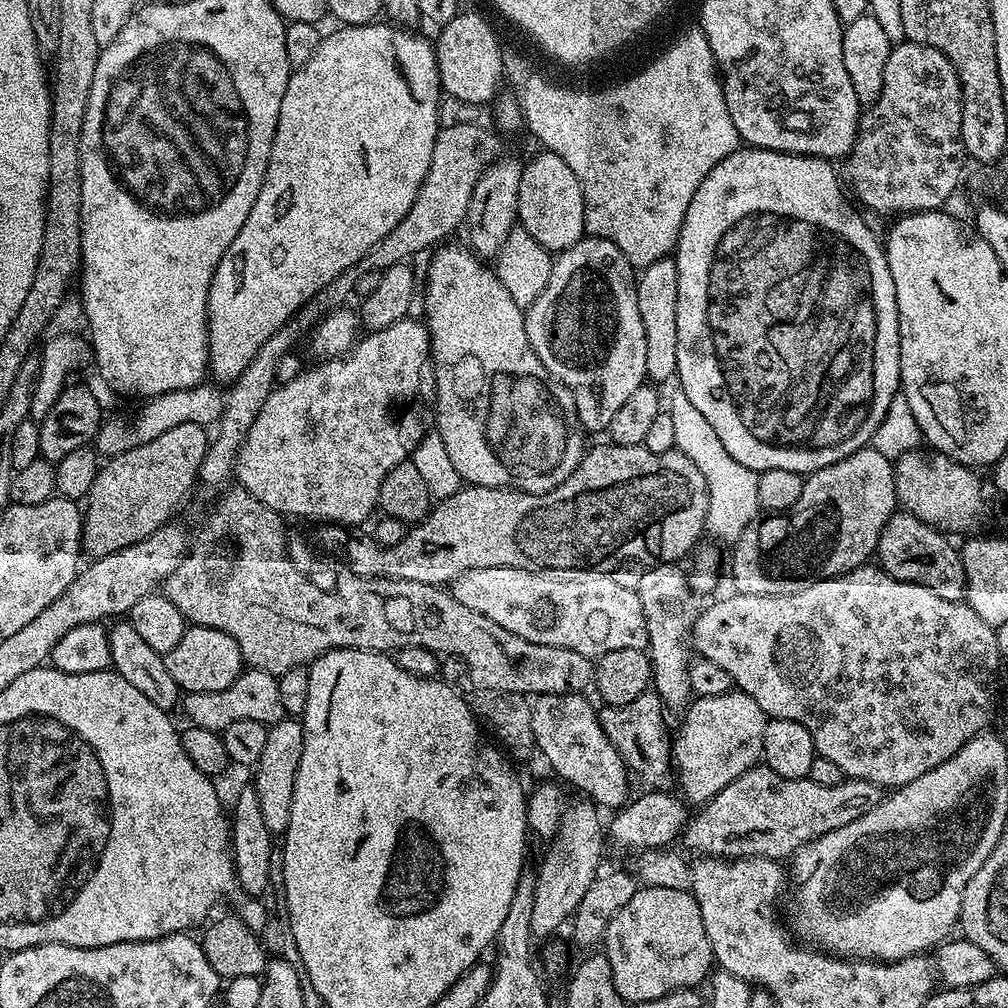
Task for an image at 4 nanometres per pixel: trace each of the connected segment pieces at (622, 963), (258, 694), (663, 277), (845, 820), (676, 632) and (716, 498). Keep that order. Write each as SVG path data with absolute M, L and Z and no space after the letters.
M641 887L610 918L604 931L602 954L610 962L610 974L618 994L633 1005L662 998L680 988L696 988L709 979L714 968L712 947L706 938L706 926L702 926L702 914L691 891L670 890L669 888Z
M245 667L226 690L210 690L209 692L190 692L183 697L182 709L188 715L188 724L202 726L202 730L214 730L223 733L226 726L234 722L262 722L269 726L285 719L282 697L278 694L278 679L266 670Z
M671 255L658 262L650 262L639 273L638 312L642 314L642 326L646 330L647 377L656 384L672 378L678 366L678 266Z
M761 762L755 768L746 770L738 778L734 778L734 782L730 782L730 786L726 786L722 790L718 790L718 794L714 794L714 798L709 800L707 804L699 809L700 812L691 817L682 833L682 841L690 851L696 852L700 856L718 856L721 858L747 858L750 856L761 856L762 858L770 858L777 862L787 861L795 856L796 851L802 846L806 846L810 842L814 842L818 838L822 838L822 834L830 834L830 830L838 830L842 826L850 826L850 822L854 822L854 818L862 818L862 814L870 814L870 810L874 810L874 806L878 806L882 799L882 789L874 782L866 782L865 780L853 780L846 778L842 782L838 782L838 786L818 786L818 782L807 778L799 780L798 778L782 778L782 774L778 774L774 770L770 770L767 764Z
M679 563L657 564L645 567L642 583L638 586L638 602L642 606L642 614L646 618L648 630L648 647L652 657L652 684L654 691L663 702L665 709L687 709L694 693L690 684L688 667L694 652L690 647L692 627L696 625L698 596L688 584L685 569Z
M673 391L672 401L666 404L666 411L674 421L675 451L686 454L694 466L706 478L706 490L708 491L708 519L706 532L713 541L728 540L734 542L750 526L750 522L756 519L761 511L758 502L758 475L750 471L742 462L734 462L730 454L726 454L726 446L722 446L718 434L714 434L714 426L706 422L699 410L690 403L690 398L682 391Z

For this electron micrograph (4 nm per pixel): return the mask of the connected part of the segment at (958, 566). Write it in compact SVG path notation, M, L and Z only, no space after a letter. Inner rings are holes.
M897 510L886 522L878 538L874 556L879 567L902 582L914 582L918 586L926 586L942 598L964 600L967 578L960 557L961 549L948 540L951 539L939 528L932 528L916 516Z

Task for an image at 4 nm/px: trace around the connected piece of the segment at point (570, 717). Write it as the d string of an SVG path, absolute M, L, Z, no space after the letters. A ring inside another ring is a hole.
M546 694L535 697L534 703L531 705L535 747L538 749L539 755L544 755L545 762L561 776L559 779L565 785L567 785L566 783L573 784L580 791L577 793L583 794L601 809L619 810L630 799L630 793L628 793L630 769L618 754L618 750L614 750L610 738L606 738L600 725L597 709L595 707L592 709L592 704L587 700L588 698L584 694Z

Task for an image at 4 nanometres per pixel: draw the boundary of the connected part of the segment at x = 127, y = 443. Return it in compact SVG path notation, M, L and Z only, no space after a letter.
M204 382L194 388L170 390L161 396L153 396L145 403L148 405L132 421L119 420L116 416L112 416L108 420L107 417L96 432L94 447L97 453L104 458L117 456L134 446L154 442L154 438L166 434L166 430L174 430L174 426L182 426L182 422L194 422L205 426L215 425L224 409L225 393L219 387L216 389L211 386L216 387L211 383Z

